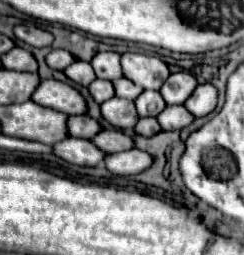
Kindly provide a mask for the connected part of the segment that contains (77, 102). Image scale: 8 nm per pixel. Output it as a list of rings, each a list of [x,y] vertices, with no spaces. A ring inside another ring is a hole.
[[[41,80],[39,86],[35,88],[31,100],[41,106],[59,110],[67,116],[85,114],[85,110],[87,110],[83,96],[73,86],[59,82],[59,80]]]

